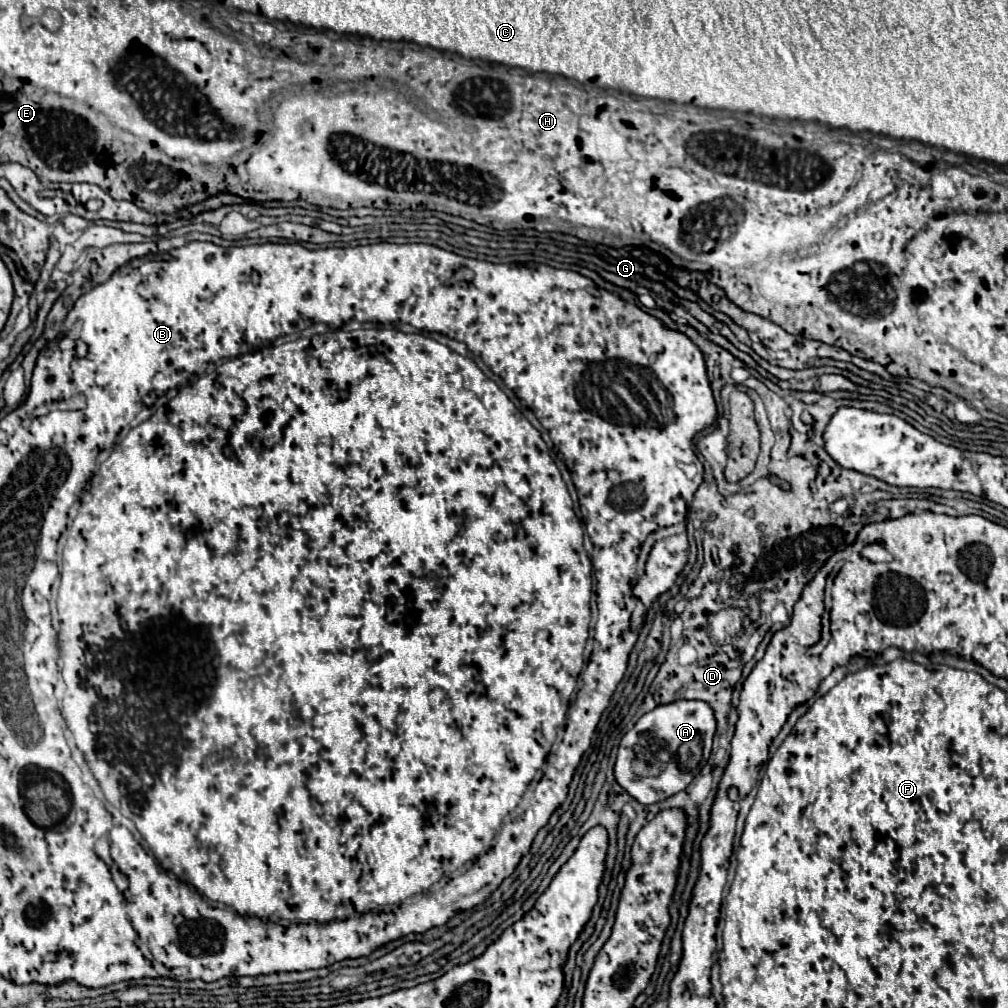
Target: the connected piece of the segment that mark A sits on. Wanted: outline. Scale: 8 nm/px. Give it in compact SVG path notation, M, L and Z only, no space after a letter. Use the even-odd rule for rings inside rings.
M677 700L671 704L657 706L655 710L643 714L637 720L637 724L621 738L617 760L615 760L615 778L629 796L643 800L643 804L645 804L645 798L651 800L651 796L645 794L647 790L665 790L663 798L673 796L677 790L685 790L689 786L691 774L695 774L695 770L701 772L703 752L705 752L705 762L707 762L707 758L711 754L713 736L715 736L715 716L713 716L713 710L709 708L709 704L705 704L701 700ZM641 768L659 768L659 776L643 776Z

